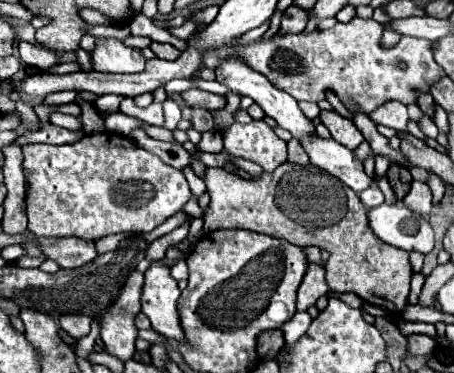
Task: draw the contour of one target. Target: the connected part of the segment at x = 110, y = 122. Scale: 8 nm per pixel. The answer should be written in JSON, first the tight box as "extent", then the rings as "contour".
{"extent":[104,113,140,135],"contour":[[[112,113],[104,117],[104,127],[110,133],[118,133],[118,135],[130,135],[132,129],[136,129],[140,123],[124,113]]]}

